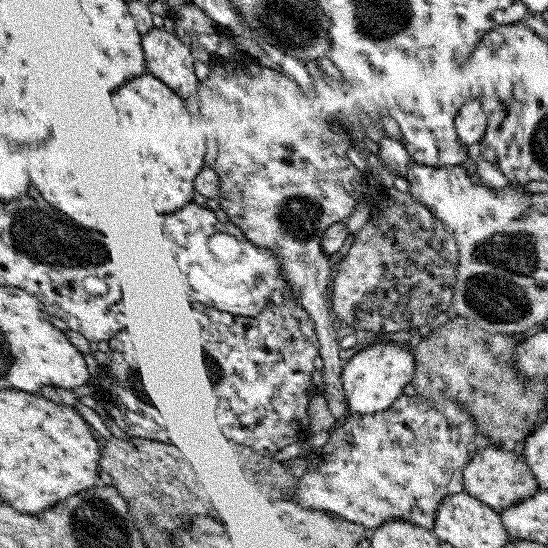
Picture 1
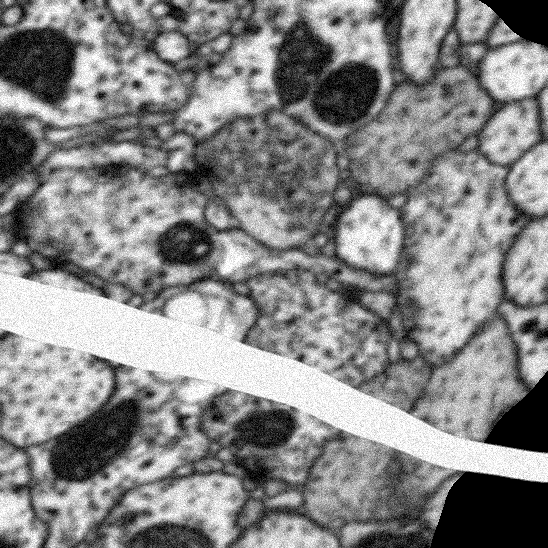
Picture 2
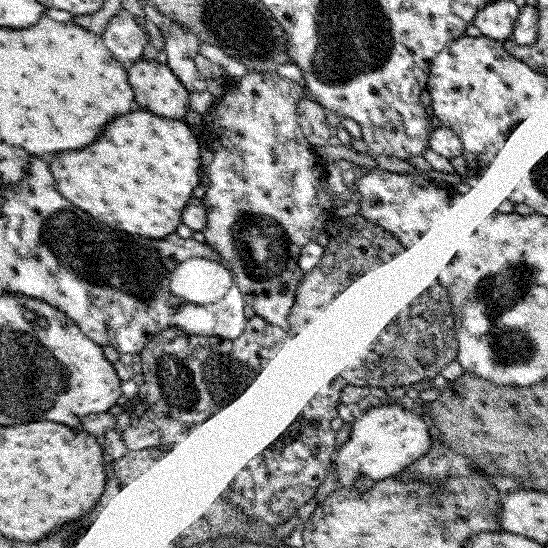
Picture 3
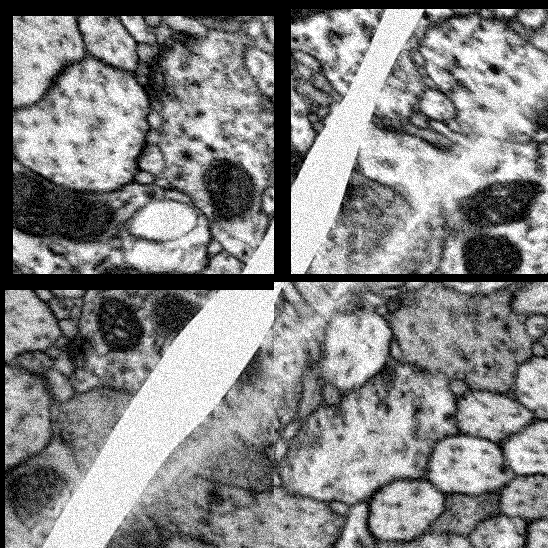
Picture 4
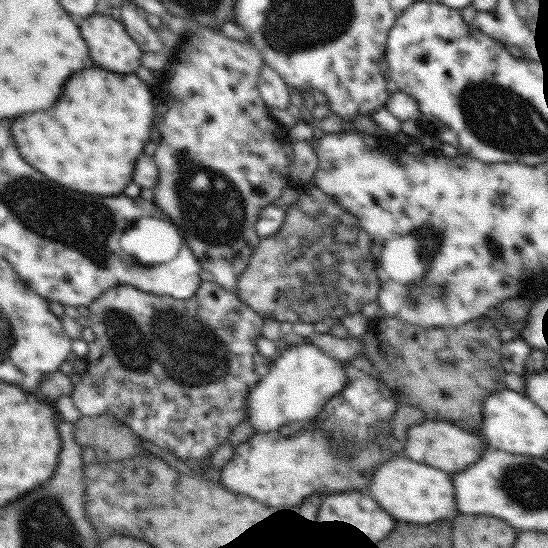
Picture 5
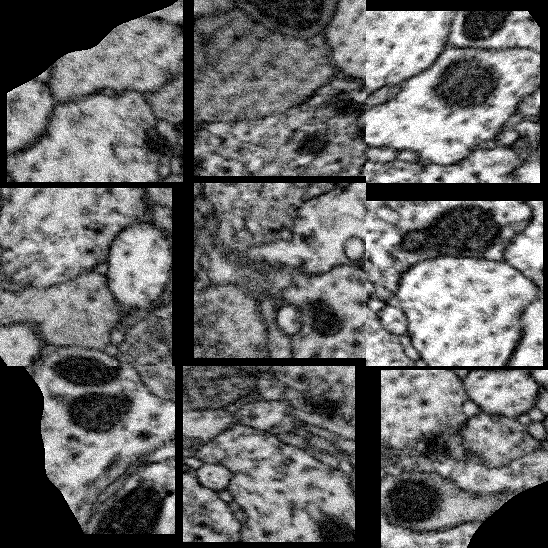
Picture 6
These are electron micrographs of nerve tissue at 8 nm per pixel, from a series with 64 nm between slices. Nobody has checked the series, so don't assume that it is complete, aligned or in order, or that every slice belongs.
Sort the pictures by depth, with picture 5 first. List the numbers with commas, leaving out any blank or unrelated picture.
5, 3, 4, 2, 1, 6

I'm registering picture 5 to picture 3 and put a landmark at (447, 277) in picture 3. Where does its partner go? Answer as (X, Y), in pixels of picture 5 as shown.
(375, 218)

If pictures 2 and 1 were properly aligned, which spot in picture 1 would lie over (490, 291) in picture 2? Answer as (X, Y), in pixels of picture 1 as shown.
(370, 513)

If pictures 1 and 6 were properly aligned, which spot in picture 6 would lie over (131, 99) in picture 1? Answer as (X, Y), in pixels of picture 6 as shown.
(499, 347)

